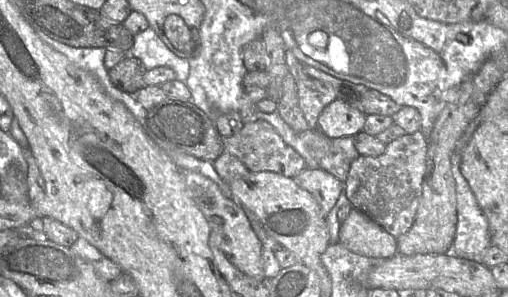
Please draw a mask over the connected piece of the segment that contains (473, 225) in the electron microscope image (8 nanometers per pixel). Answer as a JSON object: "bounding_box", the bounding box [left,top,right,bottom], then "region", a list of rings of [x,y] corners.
{"bounding_box":[451,149,491,263],"region":[[[458,149],[451,158],[451,170],[456,186],[457,213],[451,253],[481,263],[484,251],[491,245],[489,224],[459,165],[460,150]]]}

